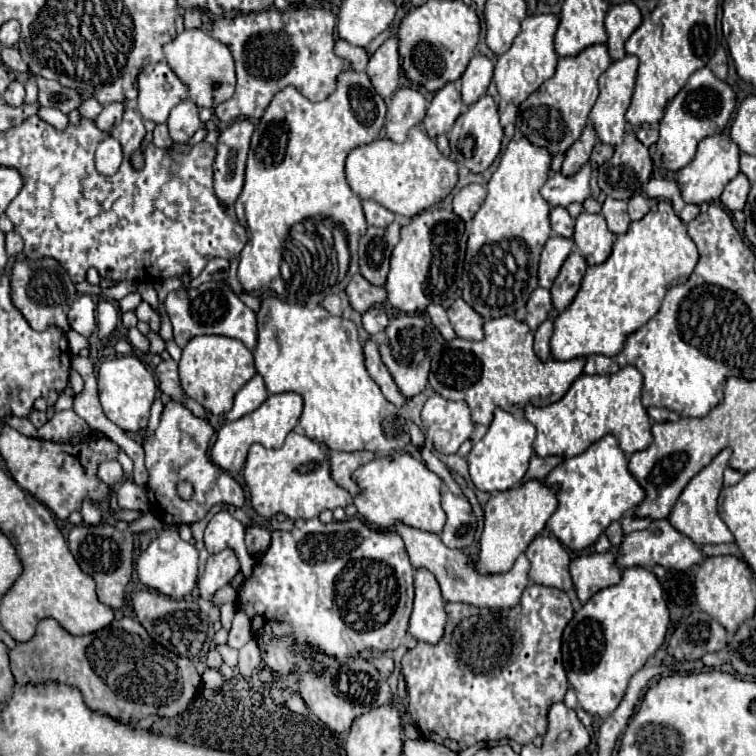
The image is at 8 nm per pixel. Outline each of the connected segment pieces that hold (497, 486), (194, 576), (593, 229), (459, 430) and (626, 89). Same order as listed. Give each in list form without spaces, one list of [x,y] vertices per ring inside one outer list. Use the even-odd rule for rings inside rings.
[[[496,409],[494,421],[490,423],[486,435],[478,443],[474,443],[470,455],[466,457],[474,485],[486,493],[506,491],[506,489],[512,489],[514,485],[518,485],[528,471],[528,463],[530,463],[532,449],[534,449],[532,447],[534,437],[536,437],[536,429],[530,421],[516,419],[510,413]]]
[[[162,531],[140,555],[136,571],[146,587],[152,587],[172,599],[184,599],[198,583],[198,549],[192,543],[182,541],[176,531]]]
[[[584,211],[576,219],[574,241],[588,265],[600,265],[608,259],[612,251],[614,235],[608,231],[602,215],[592,215]]]
[[[434,393],[424,409],[422,423],[426,427],[426,441],[440,453],[456,453],[458,447],[472,437],[476,425],[470,421],[470,409],[462,401],[448,401]]]
[[[626,55],[620,61],[612,61],[610,67],[602,73],[602,77],[598,79],[600,83],[600,95],[590,111],[590,121],[596,129],[596,135],[602,143],[610,143],[614,147],[618,147],[622,143],[624,131],[626,131],[626,109],[630,105],[630,97],[634,91],[634,81],[636,81],[636,69],[638,69],[638,57],[634,55]]]

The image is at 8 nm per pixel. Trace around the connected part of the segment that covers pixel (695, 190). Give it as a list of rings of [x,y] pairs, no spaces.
[[[718,133],[718,135],[710,135],[710,137],[702,139],[702,143],[698,143],[698,153],[696,153],[694,161],[676,173],[676,181],[680,185],[684,201],[696,203],[696,205],[718,201],[726,183],[730,183],[730,179],[734,179],[740,173],[738,157],[740,157],[740,149],[730,139],[730,135]]]

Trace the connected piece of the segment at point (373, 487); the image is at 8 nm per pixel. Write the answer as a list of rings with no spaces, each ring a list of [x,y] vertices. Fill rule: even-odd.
[[[398,451],[392,457],[376,457],[370,463],[354,471],[354,481],[364,489],[366,495],[356,495],[354,505],[362,519],[374,529],[390,529],[396,521],[402,521],[410,527],[440,533],[446,521],[444,509],[440,507],[440,495],[444,481],[432,473],[420,459],[412,457],[408,451]]]

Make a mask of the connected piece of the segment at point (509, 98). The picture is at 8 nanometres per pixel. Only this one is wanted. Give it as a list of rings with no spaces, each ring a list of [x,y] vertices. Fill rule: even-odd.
[[[528,15],[522,21],[522,31],[514,39],[512,47],[498,57],[494,67],[494,83],[500,93],[500,105],[522,103],[528,95],[532,95],[550,75],[554,75],[554,67],[558,63],[558,55],[554,49],[554,35],[558,29],[556,15]]]

